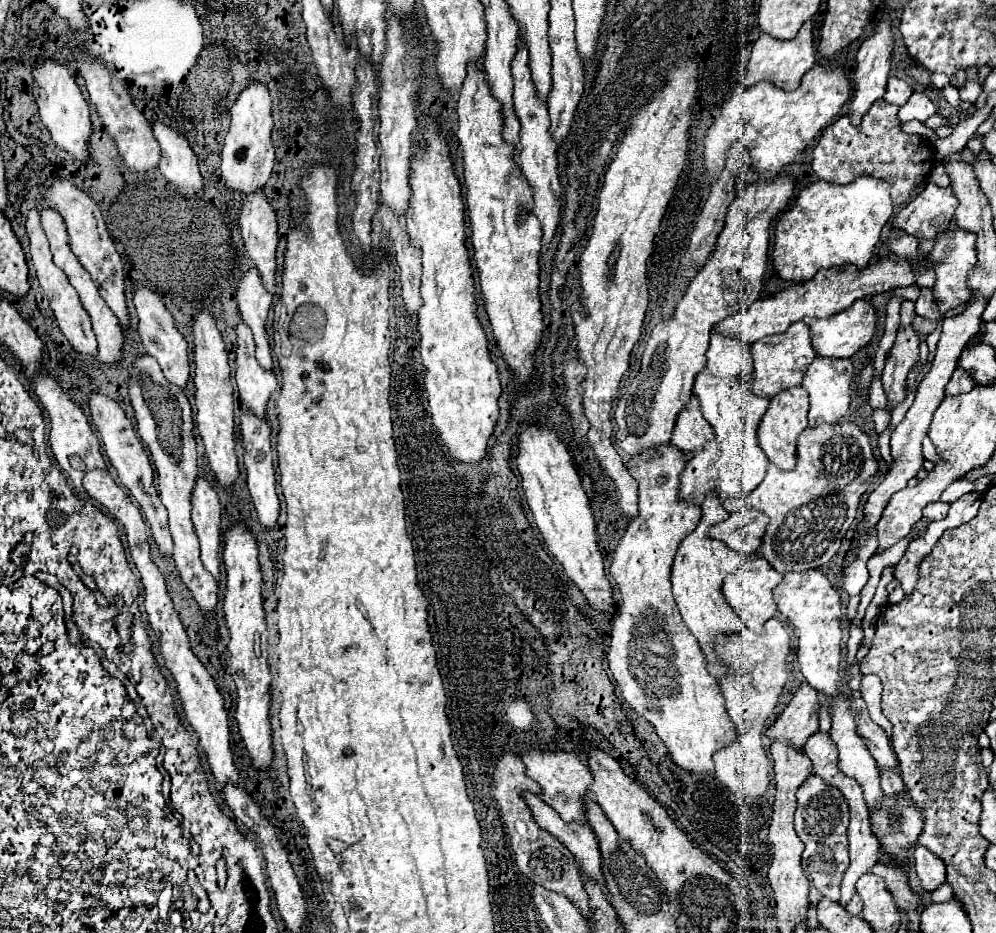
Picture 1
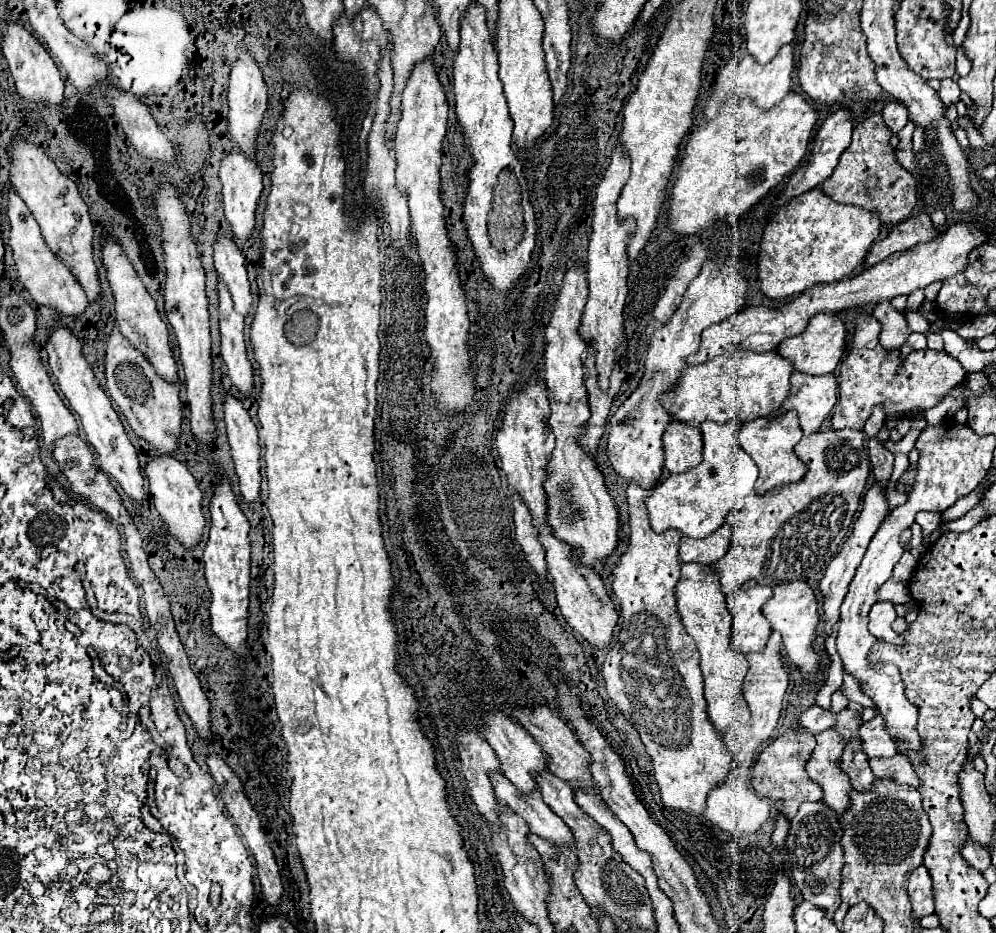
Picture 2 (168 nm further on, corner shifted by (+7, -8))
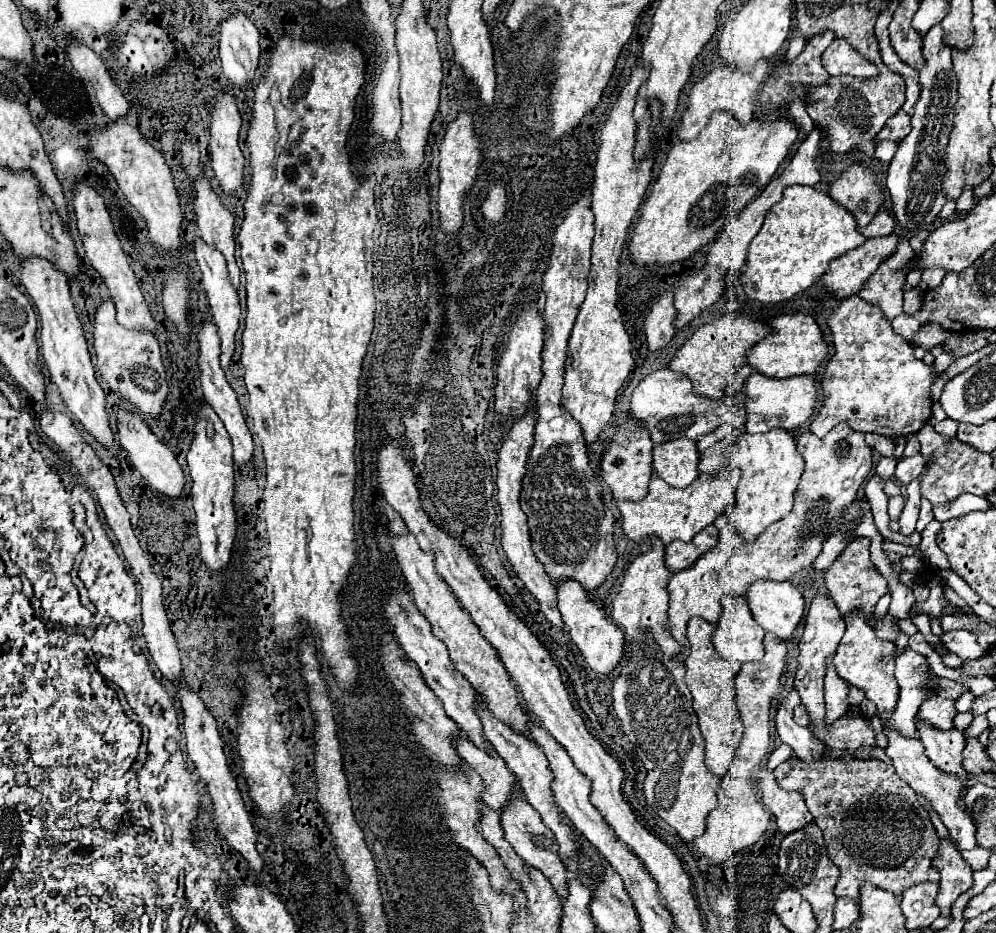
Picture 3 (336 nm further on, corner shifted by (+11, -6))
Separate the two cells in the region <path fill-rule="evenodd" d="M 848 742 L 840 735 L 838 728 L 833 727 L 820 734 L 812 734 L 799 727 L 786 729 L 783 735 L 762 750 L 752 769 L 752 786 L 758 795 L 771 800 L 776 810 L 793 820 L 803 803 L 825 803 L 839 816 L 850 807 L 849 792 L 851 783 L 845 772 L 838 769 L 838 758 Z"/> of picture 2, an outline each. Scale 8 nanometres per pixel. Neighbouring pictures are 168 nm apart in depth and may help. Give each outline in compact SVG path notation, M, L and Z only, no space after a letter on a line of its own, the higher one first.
M791 727L762 750L752 769L754 791L774 802L776 810L785 816L787 821L793 820L803 803L819 803L823 800L823 789L818 782L809 777L805 769L808 760L812 759L815 745L816 738L812 732L807 729L799 730L799 727Z
M836 727L816 734L815 738L812 759L808 760L805 769L809 777L823 789L823 803L840 816L850 807L849 792L852 789L848 776L837 765L848 742Z

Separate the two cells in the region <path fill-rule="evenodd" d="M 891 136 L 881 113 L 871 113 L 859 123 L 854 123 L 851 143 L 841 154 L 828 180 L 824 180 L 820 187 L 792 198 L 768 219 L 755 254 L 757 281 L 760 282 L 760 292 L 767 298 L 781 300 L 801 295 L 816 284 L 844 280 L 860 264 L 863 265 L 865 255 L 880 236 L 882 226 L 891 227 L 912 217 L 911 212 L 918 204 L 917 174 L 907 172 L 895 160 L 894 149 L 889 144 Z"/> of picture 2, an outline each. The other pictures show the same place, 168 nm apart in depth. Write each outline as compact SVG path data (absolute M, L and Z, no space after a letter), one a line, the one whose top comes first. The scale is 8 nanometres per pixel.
M871 113L854 123L851 143L841 154L831 176L820 185L835 202L874 213L883 226L889 227L912 217L911 212L918 204L917 174L907 172L895 160L894 149L889 144L891 136L881 113Z
M820 187L806 190L803 194L792 198L768 221L755 255L760 292L771 300L798 296L816 284L829 284L849 277L860 264L863 265L869 247L877 241L883 226L874 213L861 207L835 202Z

